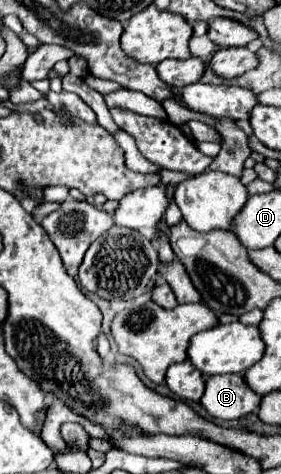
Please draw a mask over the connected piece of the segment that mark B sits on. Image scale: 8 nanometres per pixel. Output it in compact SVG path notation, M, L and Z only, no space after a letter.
M239 374L209 376L201 406L219 420L239 420L259 408L261 396L255 394Z

